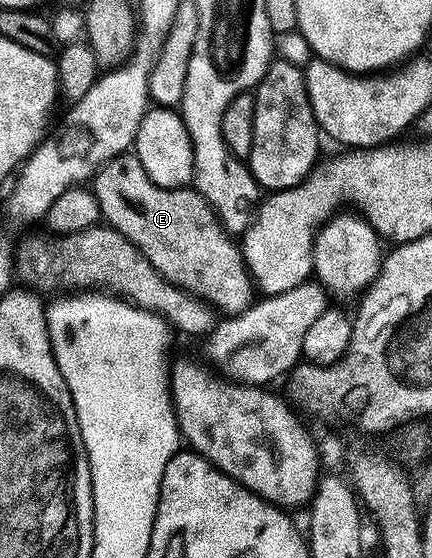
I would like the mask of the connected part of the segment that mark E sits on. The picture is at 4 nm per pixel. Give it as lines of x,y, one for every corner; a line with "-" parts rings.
130,150
120,152
97,171
91,181
91,191
101,207
101,220
130,240
164,280
204,300
226,317
238,316
255,303
255,285
245,268
238,241
222,228
213,208
197,193
196,188
160,188
151,182
151,178
147,178
136,151

